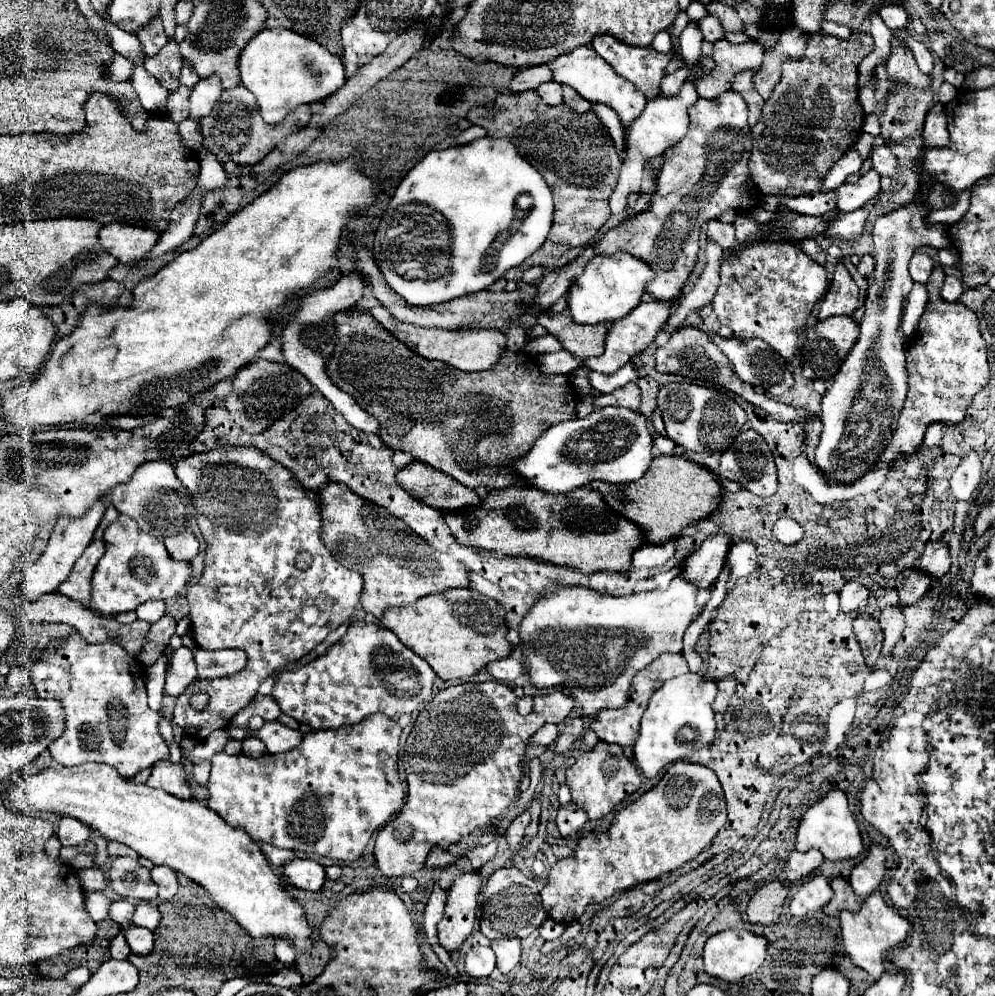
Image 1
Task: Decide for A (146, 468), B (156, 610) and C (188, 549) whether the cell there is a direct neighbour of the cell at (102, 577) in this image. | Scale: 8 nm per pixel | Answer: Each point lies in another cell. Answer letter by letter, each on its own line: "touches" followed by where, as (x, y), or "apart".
A: touches (141, 528)
B: touches (149, 600)
C: touches (169, 553)

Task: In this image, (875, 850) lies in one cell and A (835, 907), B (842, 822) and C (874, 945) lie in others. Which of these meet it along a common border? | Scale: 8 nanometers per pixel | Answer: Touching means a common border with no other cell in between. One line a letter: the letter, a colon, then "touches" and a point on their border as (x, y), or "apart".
A: touches (853, 889)
B: touches (863, 853)
C: touches (869, 895)

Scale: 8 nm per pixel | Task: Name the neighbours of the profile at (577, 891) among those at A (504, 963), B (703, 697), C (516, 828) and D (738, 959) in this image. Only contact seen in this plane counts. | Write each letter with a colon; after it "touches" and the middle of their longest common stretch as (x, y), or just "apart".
A: apart
B: touches (668, 765)
C: apart
D: apart

